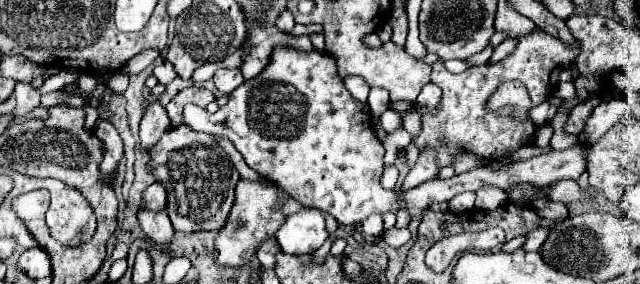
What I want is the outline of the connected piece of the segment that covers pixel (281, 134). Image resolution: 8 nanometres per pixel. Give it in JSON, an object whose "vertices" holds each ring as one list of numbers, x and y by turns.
{"vertices":[[292,48,274,50,274,58,260,78,238,86,230,94,228,104,220,106,218,112,210,114,206,108,194,104,184,106,182,124,196,132,228,138,252,170,278,182,302,206,328,212,340,224,354,224,370,214,398,214,400,210,410,216,422,216,434,202,448,202,456,194,470,190,476,192,482,184,508,190,518,182,544,186,562,178,578,180,586,170,588,154,588,146,574,144,566,150,552,150,530,160,514,162,502,170,480,166,450,180,428,180,398,196,398,192,388,192,380,184,384,146,372,130,368,106,358,102,338,76,336,60,322,56,318,50,300,52]]}

